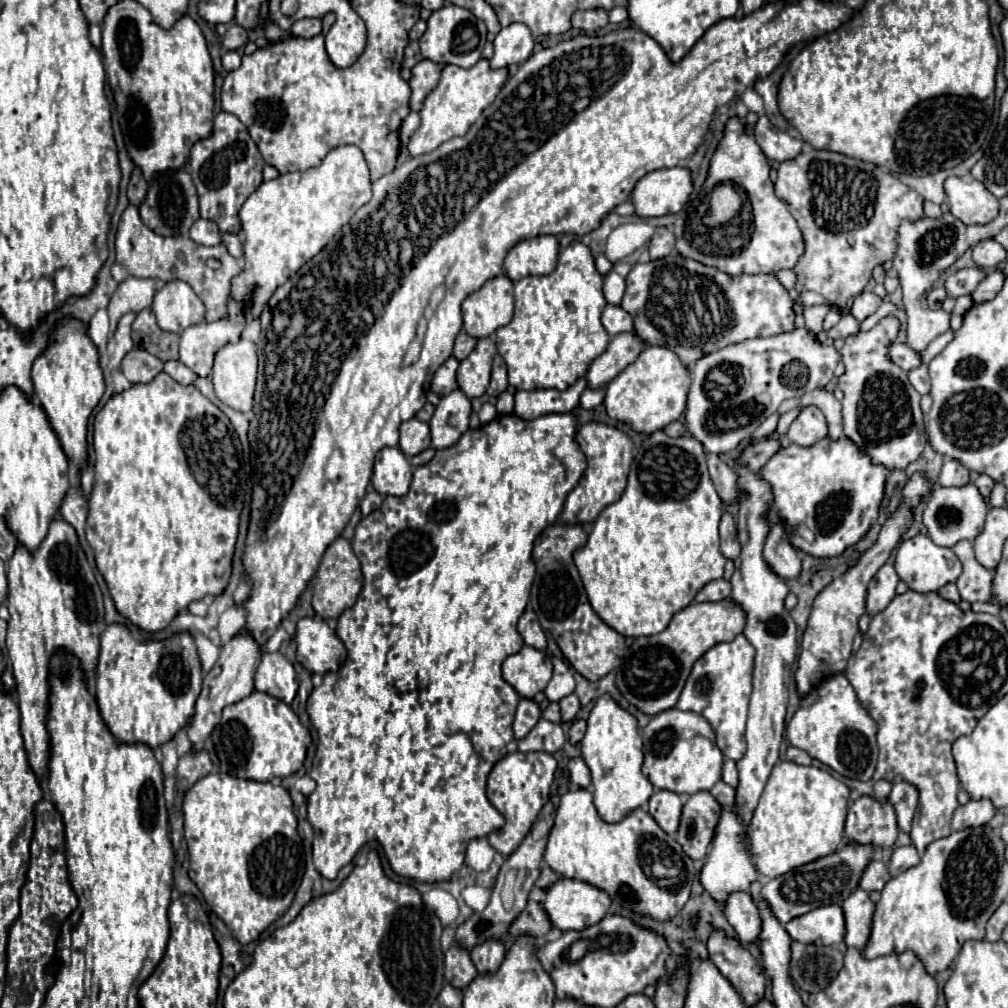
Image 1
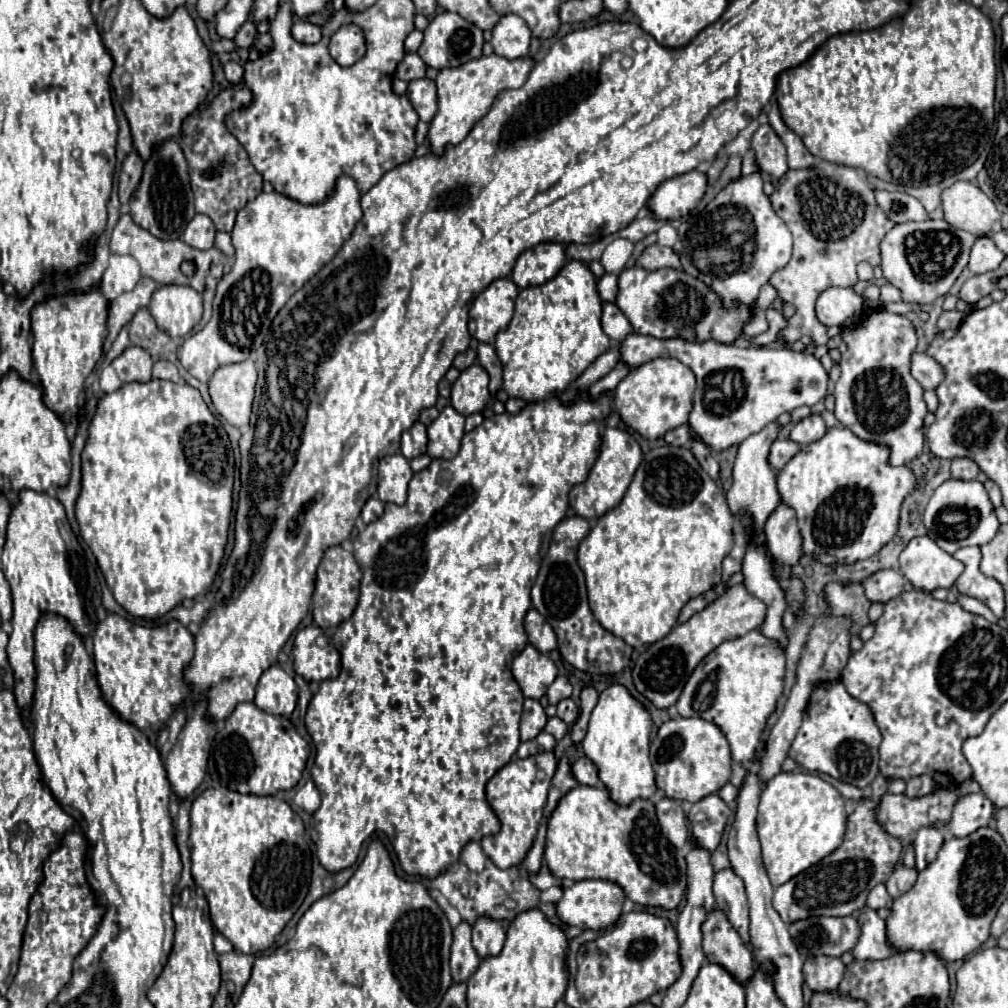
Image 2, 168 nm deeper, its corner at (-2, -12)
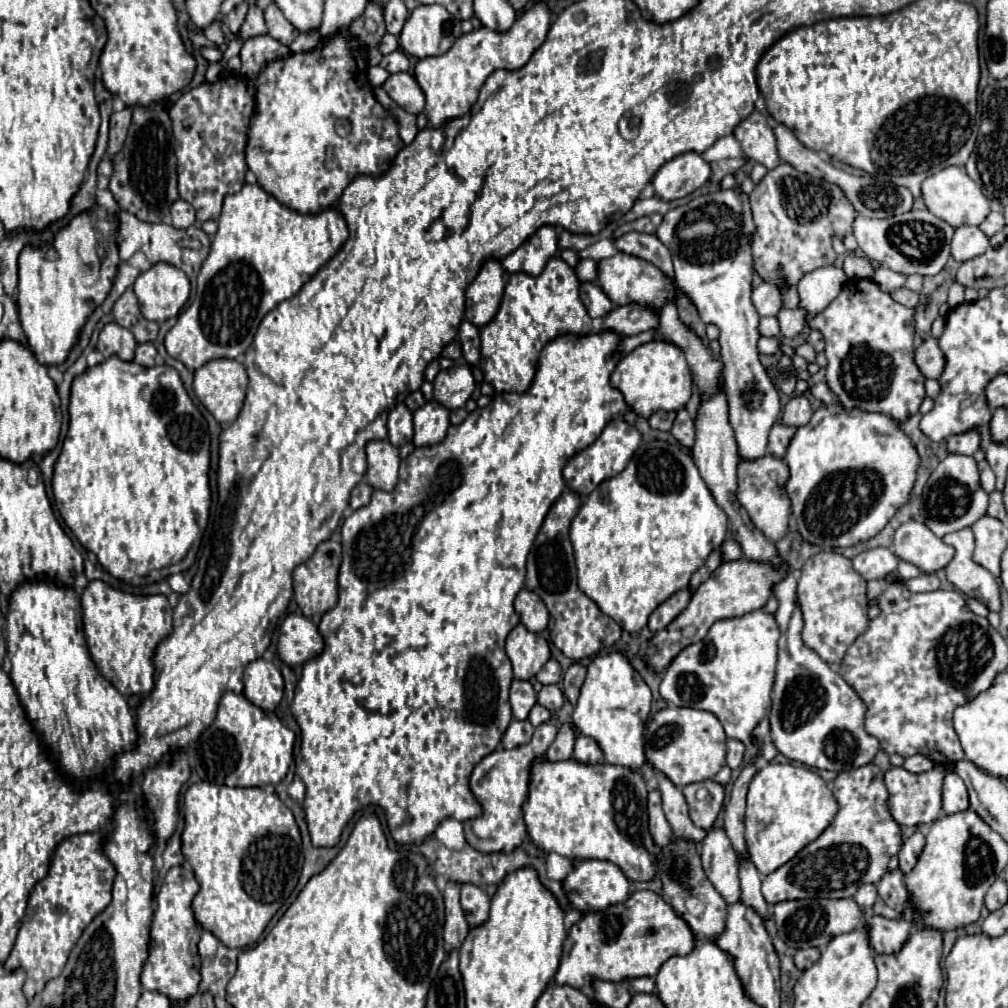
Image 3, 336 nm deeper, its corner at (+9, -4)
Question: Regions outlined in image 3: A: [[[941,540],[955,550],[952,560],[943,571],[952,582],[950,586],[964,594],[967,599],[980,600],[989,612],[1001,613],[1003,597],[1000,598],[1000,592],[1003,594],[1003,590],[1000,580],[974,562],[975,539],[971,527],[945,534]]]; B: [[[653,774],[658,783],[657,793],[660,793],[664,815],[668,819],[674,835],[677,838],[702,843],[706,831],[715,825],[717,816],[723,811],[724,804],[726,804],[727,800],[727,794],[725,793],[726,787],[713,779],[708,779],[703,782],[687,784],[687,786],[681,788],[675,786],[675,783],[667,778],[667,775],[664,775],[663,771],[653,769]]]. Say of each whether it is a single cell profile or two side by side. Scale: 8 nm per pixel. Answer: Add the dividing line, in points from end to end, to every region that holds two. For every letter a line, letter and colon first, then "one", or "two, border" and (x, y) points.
A: one
B: two, border (682, 788), (691, 821), (705, 831)

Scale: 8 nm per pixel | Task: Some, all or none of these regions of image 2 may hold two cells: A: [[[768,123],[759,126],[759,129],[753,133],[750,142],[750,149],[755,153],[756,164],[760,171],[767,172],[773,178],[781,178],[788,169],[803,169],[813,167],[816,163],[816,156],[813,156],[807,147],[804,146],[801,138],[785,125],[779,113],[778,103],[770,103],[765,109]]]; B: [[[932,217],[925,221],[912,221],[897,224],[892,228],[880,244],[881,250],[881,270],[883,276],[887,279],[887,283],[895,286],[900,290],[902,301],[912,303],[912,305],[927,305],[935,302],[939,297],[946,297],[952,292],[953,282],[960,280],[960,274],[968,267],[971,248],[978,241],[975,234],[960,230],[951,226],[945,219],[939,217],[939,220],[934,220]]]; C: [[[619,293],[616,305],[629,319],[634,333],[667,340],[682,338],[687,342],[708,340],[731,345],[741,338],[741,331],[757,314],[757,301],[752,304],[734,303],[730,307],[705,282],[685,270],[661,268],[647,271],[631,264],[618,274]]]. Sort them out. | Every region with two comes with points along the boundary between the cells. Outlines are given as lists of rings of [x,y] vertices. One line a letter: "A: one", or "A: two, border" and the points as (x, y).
A: two, border (769, 123), (786, 150), (789, 168)
B: one
C: one

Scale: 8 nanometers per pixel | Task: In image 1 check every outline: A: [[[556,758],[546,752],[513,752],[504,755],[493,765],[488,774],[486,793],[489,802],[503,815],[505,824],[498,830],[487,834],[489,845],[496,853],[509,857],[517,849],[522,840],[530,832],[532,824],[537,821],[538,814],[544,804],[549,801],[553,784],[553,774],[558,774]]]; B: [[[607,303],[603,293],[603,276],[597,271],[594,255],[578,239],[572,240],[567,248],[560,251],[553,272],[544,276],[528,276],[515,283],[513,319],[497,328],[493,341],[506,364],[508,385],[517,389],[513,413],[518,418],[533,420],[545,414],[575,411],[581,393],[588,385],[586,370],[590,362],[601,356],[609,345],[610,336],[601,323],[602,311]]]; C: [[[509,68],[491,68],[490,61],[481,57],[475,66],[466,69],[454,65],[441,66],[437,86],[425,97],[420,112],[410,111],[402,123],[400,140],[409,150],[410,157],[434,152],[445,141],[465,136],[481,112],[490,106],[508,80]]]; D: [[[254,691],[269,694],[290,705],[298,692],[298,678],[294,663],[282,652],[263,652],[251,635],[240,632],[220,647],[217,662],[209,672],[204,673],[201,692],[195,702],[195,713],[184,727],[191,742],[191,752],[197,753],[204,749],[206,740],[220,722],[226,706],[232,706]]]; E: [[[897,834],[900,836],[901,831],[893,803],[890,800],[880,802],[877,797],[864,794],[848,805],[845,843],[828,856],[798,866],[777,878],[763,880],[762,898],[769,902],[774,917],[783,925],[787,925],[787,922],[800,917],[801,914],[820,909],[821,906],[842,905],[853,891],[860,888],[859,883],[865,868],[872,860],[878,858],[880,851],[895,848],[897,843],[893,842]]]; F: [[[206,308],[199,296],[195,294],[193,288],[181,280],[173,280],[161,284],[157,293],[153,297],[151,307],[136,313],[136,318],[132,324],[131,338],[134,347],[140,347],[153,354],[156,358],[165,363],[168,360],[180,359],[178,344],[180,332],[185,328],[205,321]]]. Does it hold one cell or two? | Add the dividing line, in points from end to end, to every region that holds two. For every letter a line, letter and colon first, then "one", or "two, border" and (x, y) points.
A: one
B: two, border (585, 375), (581, 375), (564, 389), (535, 388), (517, 390)
C: two, border (418, 113), (419, 124), (406, 145)
D: two, border (263, 652), (259, 656), (253, 673), (254, 690)
E: two, border (845, 842), (871, 842), (879, 851)
F: two, border (150, 307), (159, 326), (167, 331), (179, 333)

